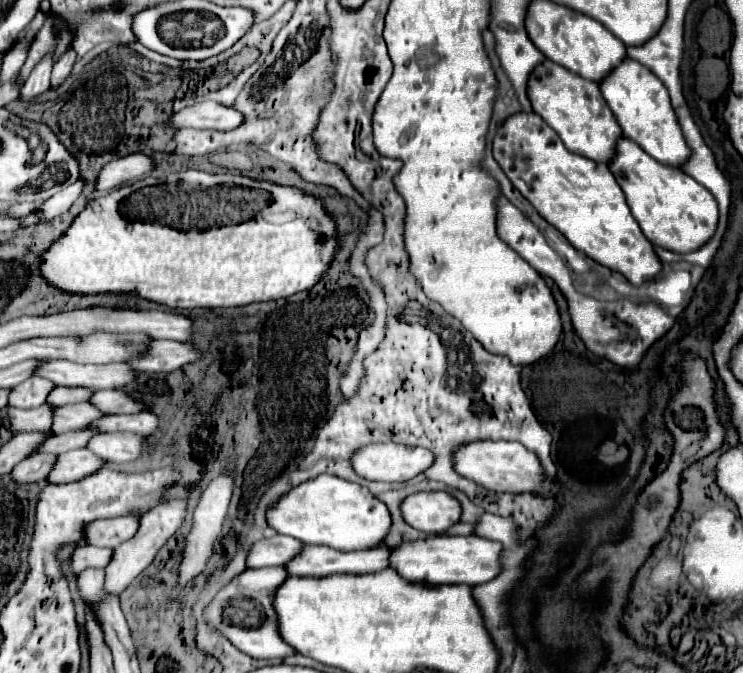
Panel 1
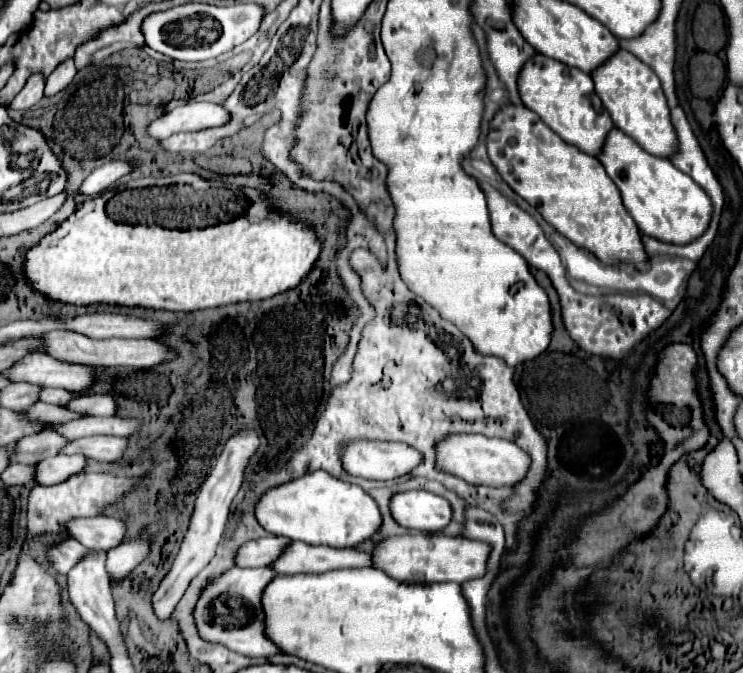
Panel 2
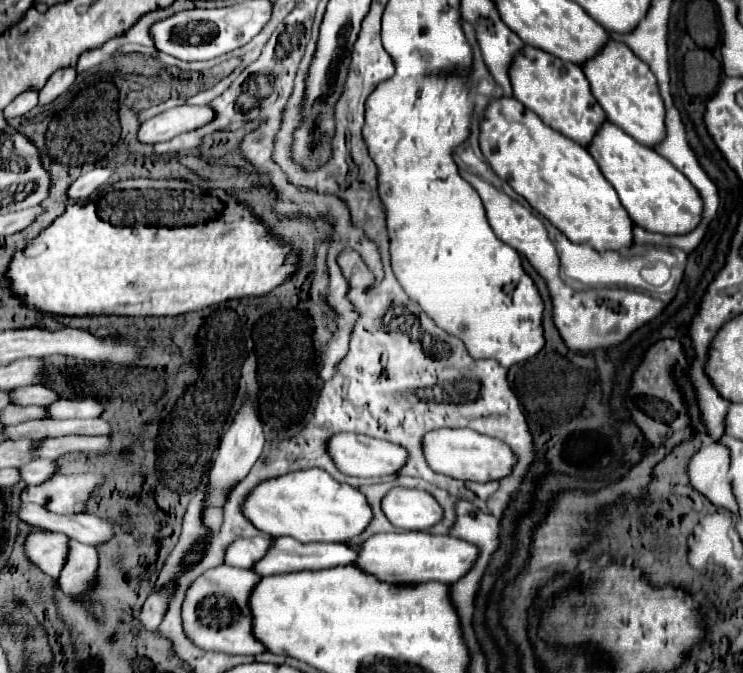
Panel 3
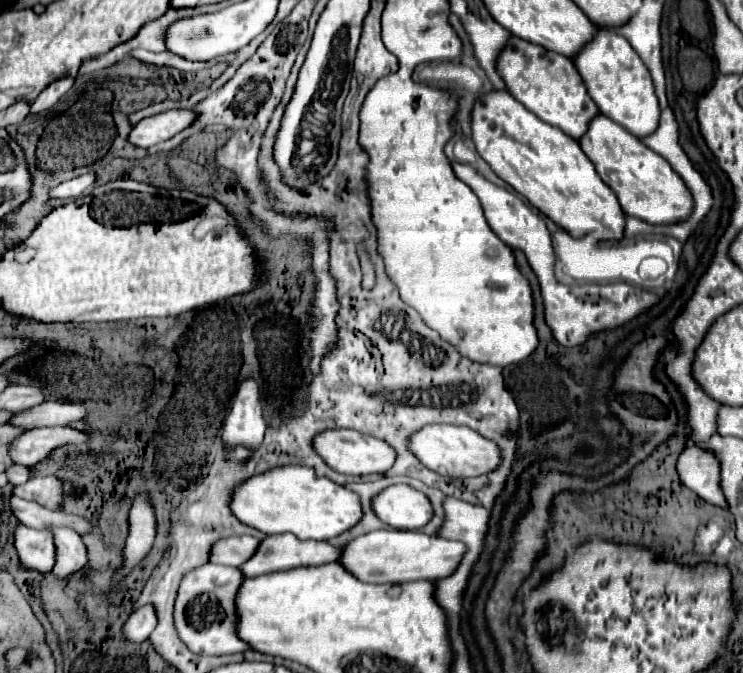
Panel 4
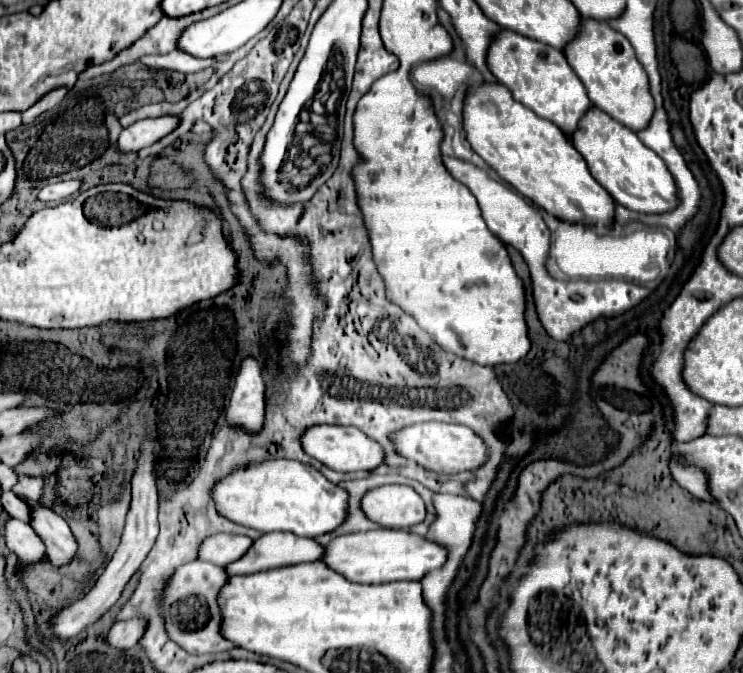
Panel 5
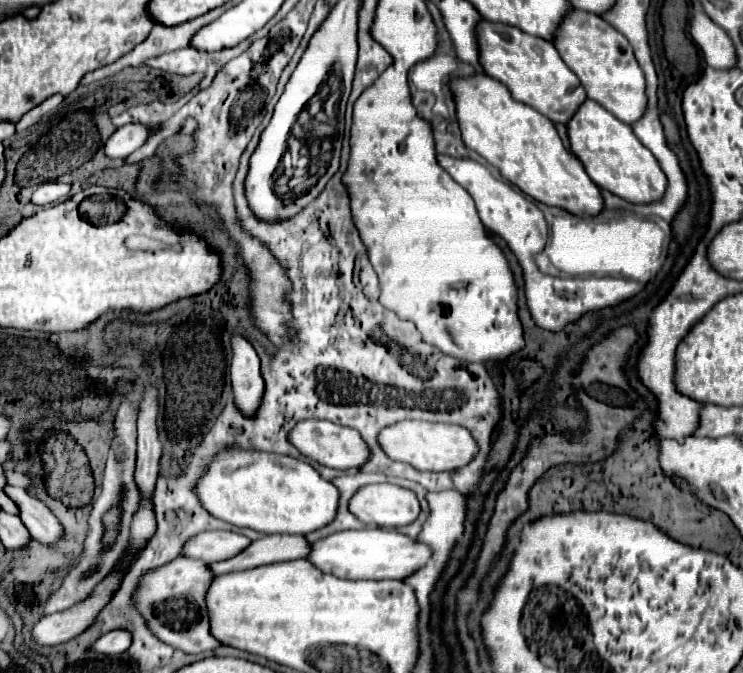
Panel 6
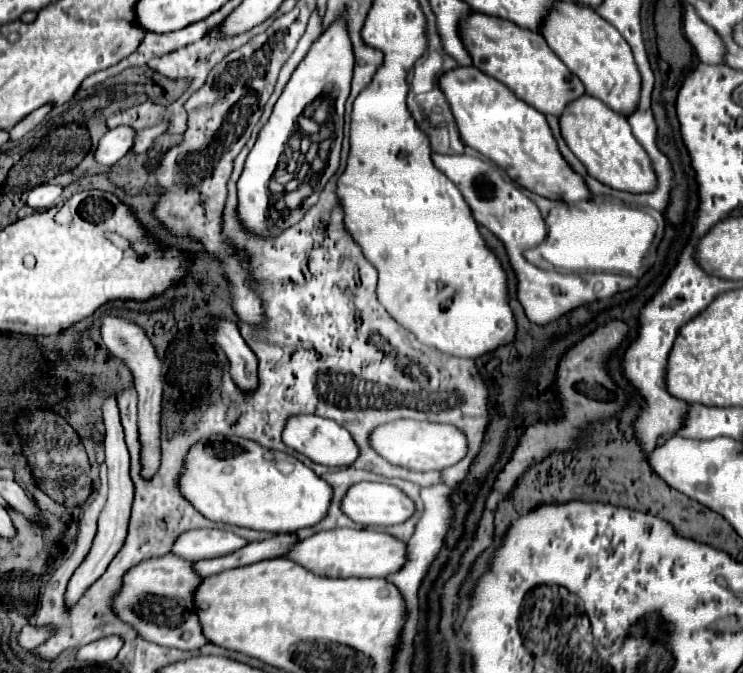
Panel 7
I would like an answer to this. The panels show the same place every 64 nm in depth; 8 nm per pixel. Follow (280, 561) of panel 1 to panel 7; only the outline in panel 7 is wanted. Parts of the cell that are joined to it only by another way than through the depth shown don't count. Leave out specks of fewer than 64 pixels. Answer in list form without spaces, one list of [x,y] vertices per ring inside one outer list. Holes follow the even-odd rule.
[[[196,528],[182,532],[176,538],[176,544],[172,544],[172,552],[176,556],[182,556],[184,560],[202,560],[202,558],[214,558],[230,554],[238,548],[248,544],[248,540],[236,536],[230,530],[218,530],[218,528]]]

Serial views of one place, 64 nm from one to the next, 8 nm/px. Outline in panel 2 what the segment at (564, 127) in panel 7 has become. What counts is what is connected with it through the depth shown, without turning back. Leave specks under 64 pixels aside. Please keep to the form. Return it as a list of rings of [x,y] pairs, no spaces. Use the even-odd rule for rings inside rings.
[[[618,128],[608,132],[608,140],[604,140],[604,148],[596,158],[604,164],[604,170],[612,182],[616,182],[626,210],[644,234],[672,244],[688,244],[706,232],[712,216],[710,198],[690,176],[674,168],[668,158],[658,158],[644,152]]]

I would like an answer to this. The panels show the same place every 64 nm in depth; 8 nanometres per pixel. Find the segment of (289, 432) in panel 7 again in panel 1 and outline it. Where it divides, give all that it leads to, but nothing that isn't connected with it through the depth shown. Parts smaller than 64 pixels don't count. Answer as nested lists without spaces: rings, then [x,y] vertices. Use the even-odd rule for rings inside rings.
[[[368,444],[352,454],[352,470],[376,482],[404,482],[432,464],[432,452],[404,444]]]

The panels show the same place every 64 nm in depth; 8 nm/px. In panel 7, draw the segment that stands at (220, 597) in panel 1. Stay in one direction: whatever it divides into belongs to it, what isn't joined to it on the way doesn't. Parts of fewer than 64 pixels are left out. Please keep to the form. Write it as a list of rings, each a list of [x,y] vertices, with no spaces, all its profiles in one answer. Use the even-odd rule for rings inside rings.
[[[176,554],[142,560],[122,576],[122,586],[112,598],[112,612],[118,620],[128,622],[140,638],[152,644],[178,650],[198,650],[206,644],[196,608],[192,606],[192,594],[198,584],[200,576],[192,570],[192,562],[182,560]]]

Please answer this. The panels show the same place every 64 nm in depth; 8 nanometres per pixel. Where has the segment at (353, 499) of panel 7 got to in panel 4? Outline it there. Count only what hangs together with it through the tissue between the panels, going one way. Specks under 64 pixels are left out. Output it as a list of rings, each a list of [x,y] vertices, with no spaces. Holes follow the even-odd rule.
[[[396,484],[378,492],[372,510],[380,522],[398,530],[422,528],[432,518],[430,500],[408,484]]]

